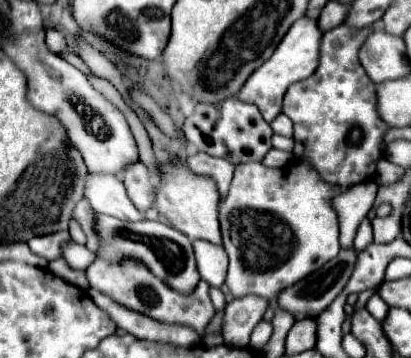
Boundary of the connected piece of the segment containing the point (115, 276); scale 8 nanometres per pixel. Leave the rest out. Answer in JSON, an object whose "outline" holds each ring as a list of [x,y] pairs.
{"outline":[[[99,257],[91,263],[85,275],[91,289],[97,289],[99,293],[111,297],[115,303],[165,325],[191,327],[197,335],[205,333],[205,327],[215,315],[215,311],[211,309],[213,304],[209,296],[210,286],[205,281],[199,281],[193,295],[177,295],[175,291],[169,291],[169,287],[165,287],[165,283],[161,283],[155,275],[149,275],[149,271],[141,267],[141,263],[105,263]]]}

